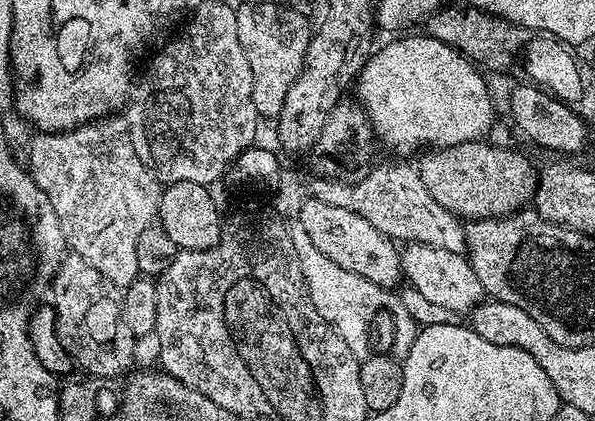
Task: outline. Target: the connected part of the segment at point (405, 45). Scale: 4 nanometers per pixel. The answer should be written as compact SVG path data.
M415 34L400 35L388 39L391 41L384 48L376 47L354 81L354 95L363 111L371 117L374 135L383 136L384 146L392 148L399 158L407 158L410 152L438 150L486 137L495 108L491 105L491 92L483 81L484 73L458 48L450 48L445 42L426 34L411 35Z

